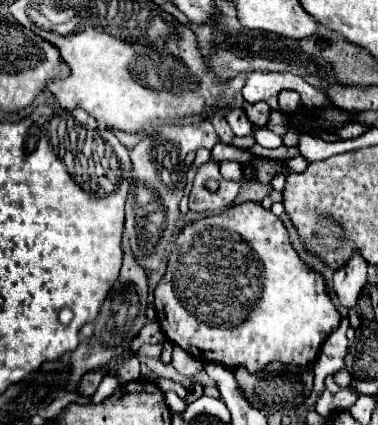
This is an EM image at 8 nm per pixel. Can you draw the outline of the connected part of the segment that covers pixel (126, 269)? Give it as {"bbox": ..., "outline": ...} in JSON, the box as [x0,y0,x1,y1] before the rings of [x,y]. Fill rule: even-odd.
{"bbox":[67,252,149,390],"outline":[[[125,252],[121,276],[101,306],[101,312],[95,322],[95,334],[91,338],[85,338],[77,346],[77,350],[71,352],[71,380],[67,388],[77,390],[77,384],[85,372],[107,366],[111,360],[117,360],[123,354],[127,354],[131,340],[139,334],[139,330],[147,322],[149,322],[147,320],[147,274],[135,262],[135,258],[129,252]]]}

